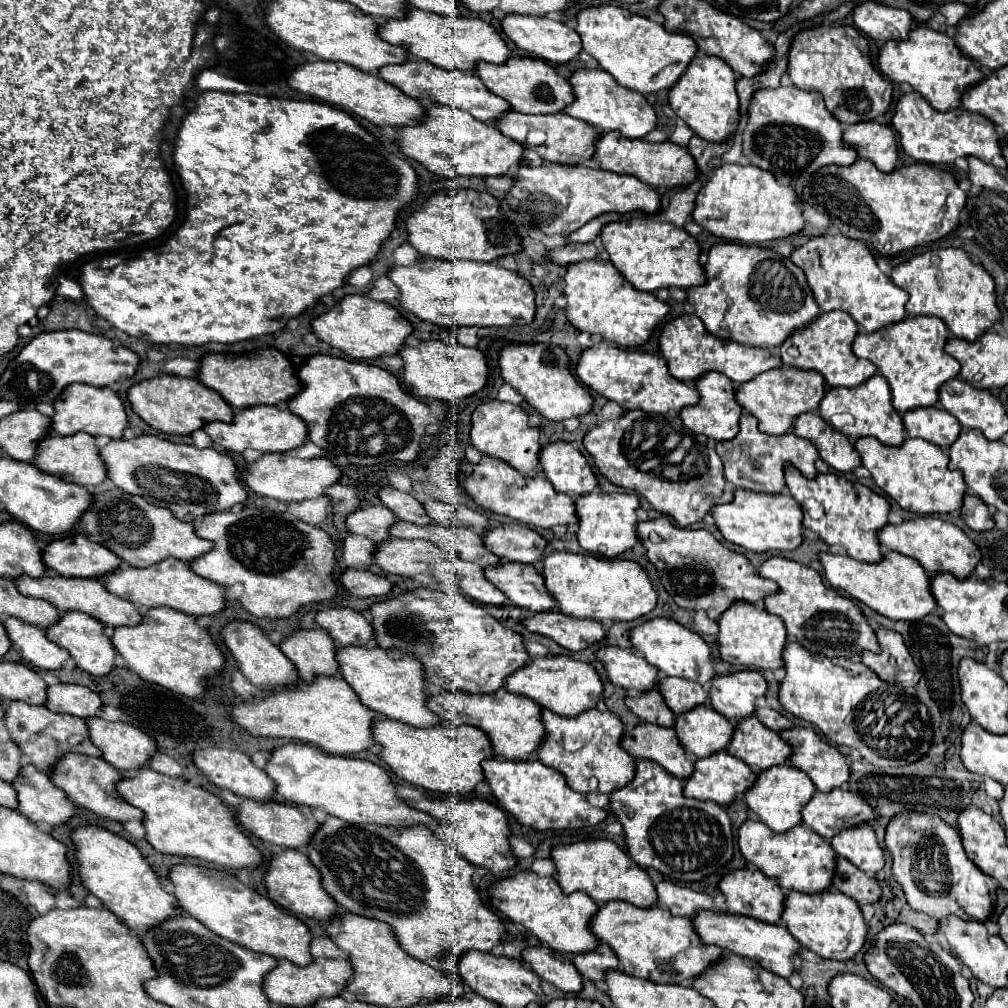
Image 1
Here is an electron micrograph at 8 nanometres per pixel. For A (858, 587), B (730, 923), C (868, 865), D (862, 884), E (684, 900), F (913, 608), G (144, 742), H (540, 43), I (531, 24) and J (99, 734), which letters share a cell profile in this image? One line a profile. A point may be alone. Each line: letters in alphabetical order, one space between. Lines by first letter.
A F
B
C
D
E
G J
H I

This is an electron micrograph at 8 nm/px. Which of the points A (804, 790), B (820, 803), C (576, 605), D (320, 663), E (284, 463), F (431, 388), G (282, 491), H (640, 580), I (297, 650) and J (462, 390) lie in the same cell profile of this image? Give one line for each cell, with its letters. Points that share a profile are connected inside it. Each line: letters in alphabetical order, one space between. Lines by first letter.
A
B
C H
D I
E G
F J

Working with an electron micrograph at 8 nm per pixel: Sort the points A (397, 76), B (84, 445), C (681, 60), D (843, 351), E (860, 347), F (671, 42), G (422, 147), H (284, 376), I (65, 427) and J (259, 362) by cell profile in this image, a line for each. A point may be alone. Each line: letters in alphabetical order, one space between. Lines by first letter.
A
B
C F
D
E
G
H J
I

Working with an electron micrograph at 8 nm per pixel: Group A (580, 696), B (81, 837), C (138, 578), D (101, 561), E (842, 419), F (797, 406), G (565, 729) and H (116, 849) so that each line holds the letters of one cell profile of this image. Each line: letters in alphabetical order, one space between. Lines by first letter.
A
B H
C
D
E
F
G

